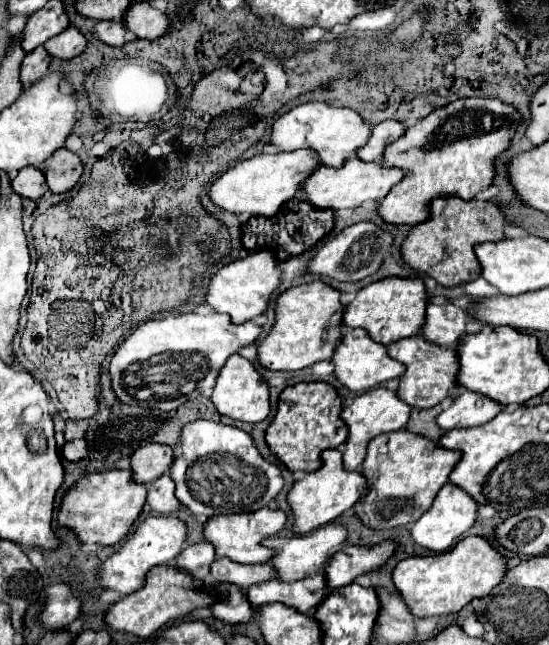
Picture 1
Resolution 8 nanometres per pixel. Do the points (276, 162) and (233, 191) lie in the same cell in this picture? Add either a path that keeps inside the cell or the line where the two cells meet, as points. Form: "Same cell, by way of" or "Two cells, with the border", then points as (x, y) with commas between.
Same cell, by way of (261, 186)

